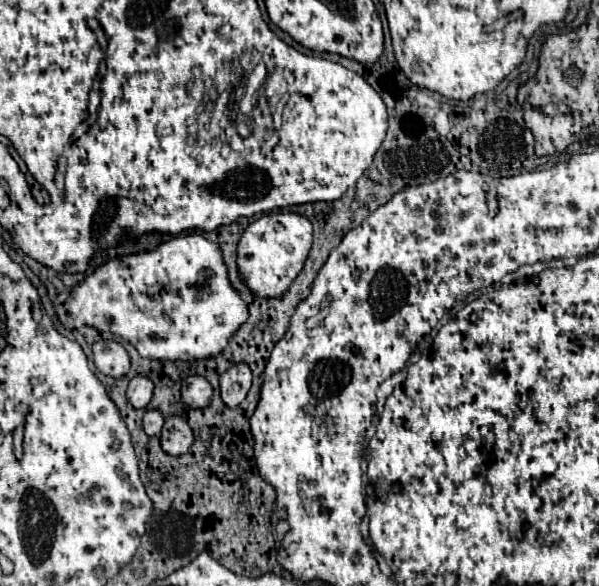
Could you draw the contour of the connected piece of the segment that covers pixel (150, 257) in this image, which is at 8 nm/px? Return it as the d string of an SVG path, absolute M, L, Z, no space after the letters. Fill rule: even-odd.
M199 234L173 236L171 240L157 244L153 250L123 256L123 262L105 262L69 292L63 308L77 324L113 332L133 344L139 356L159 362L207 360L221 354L231 336L249 316L247 302L231 286L221 246Z

